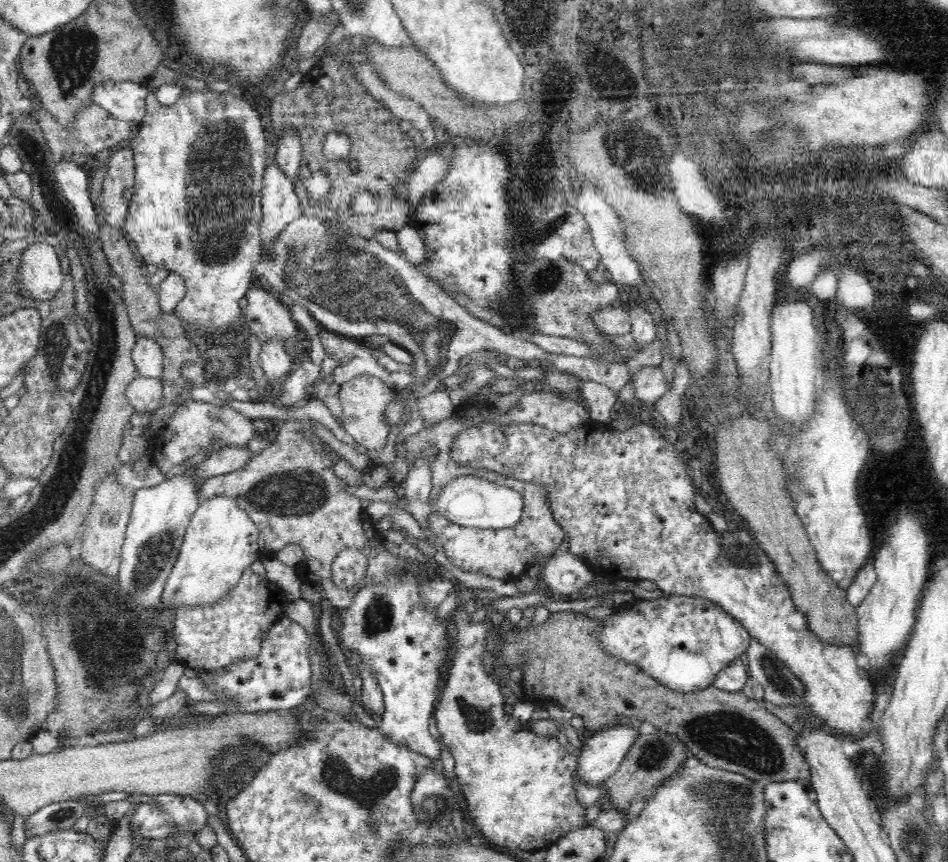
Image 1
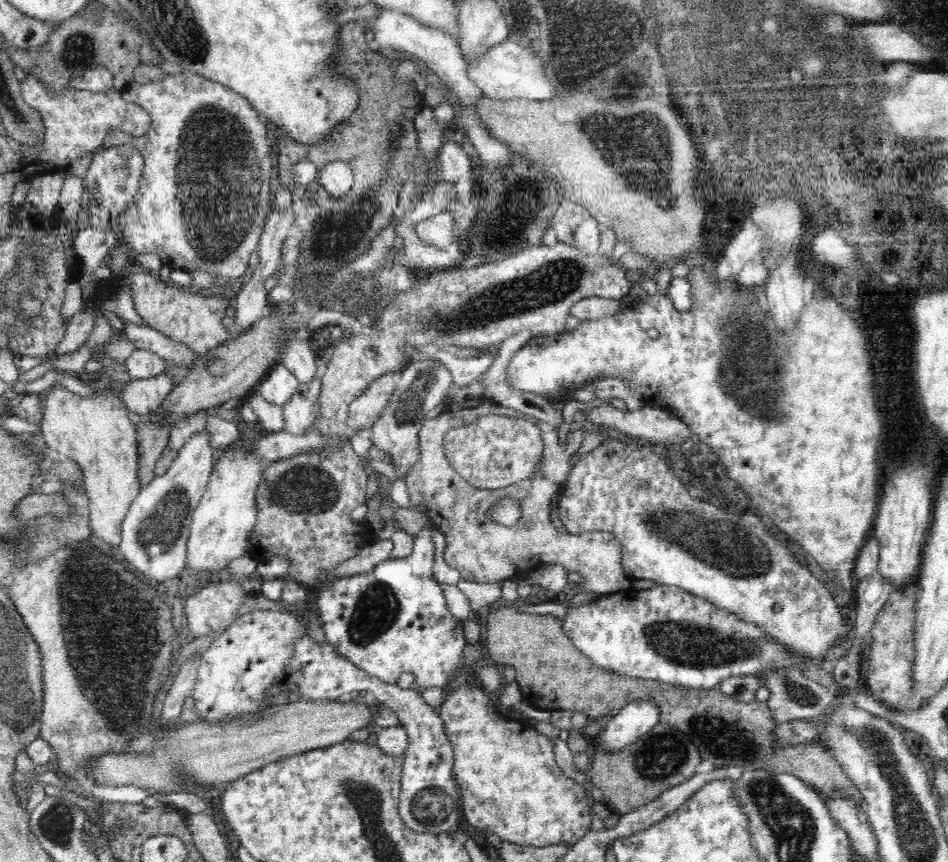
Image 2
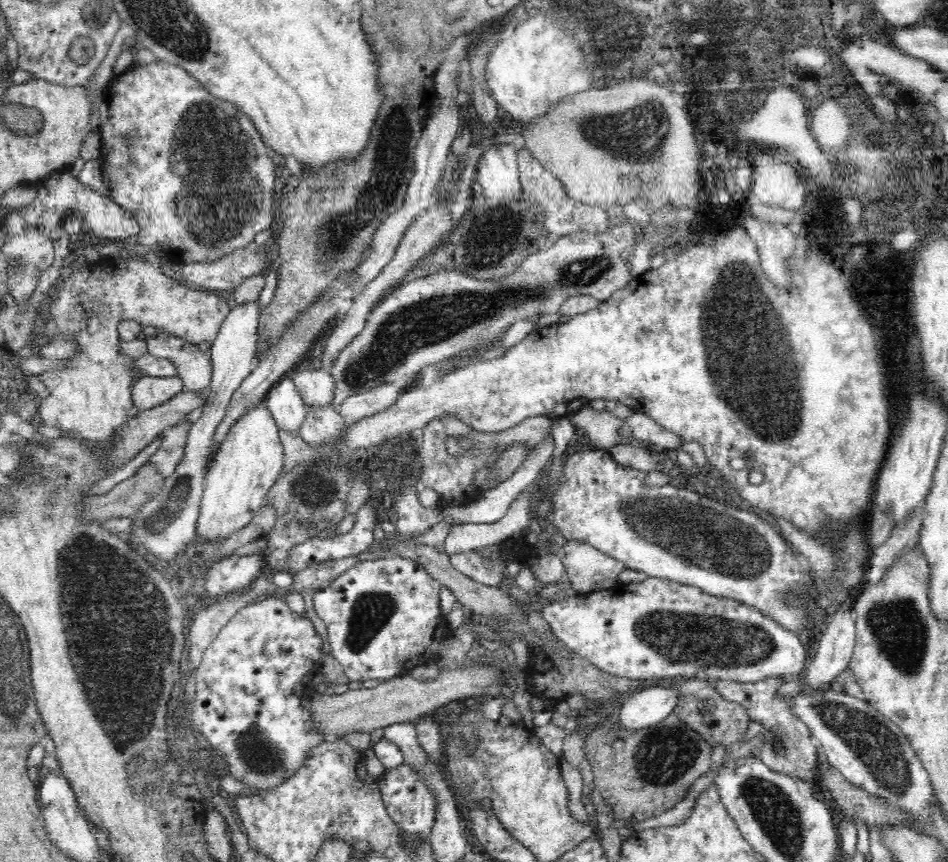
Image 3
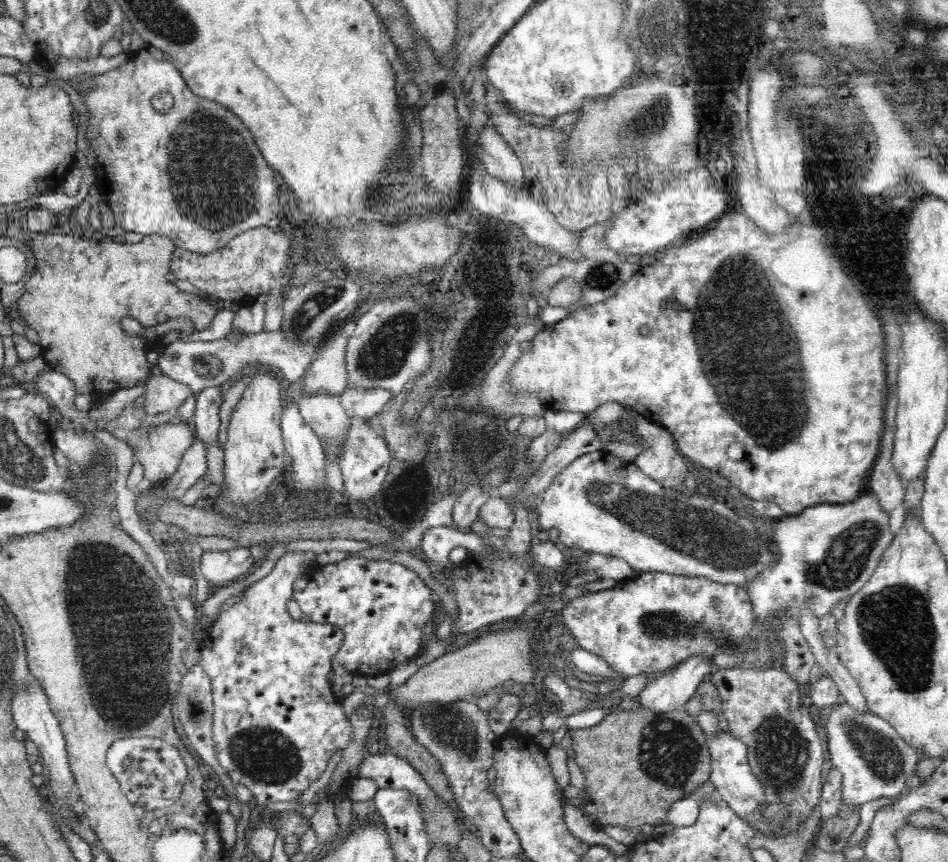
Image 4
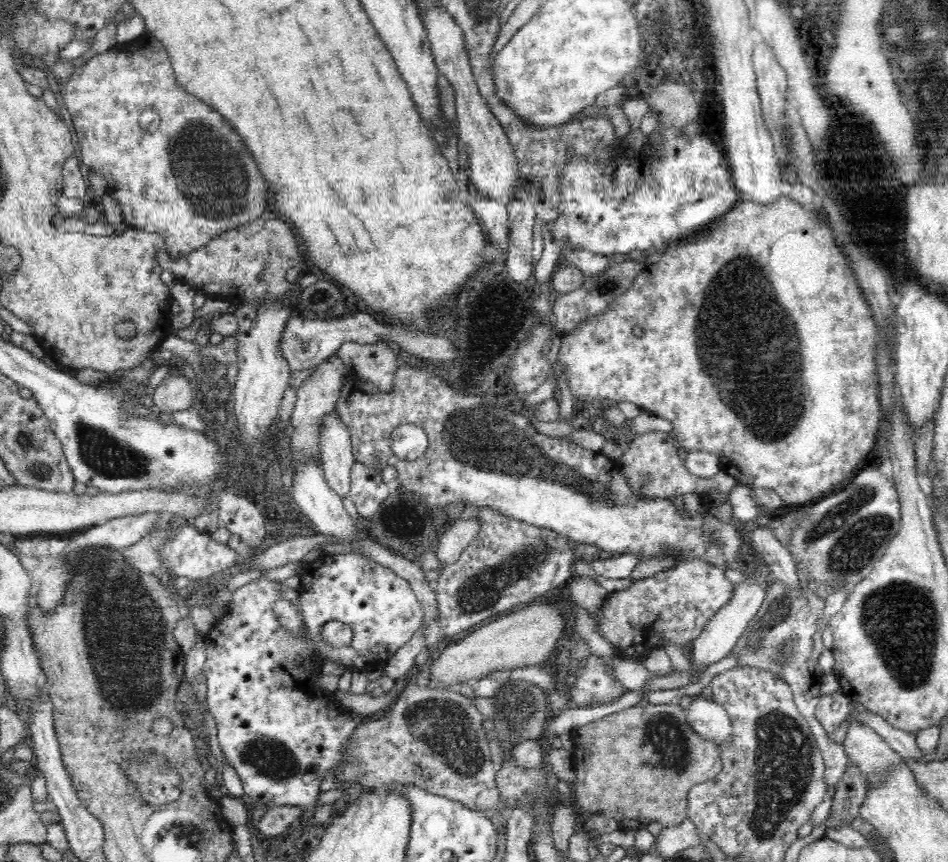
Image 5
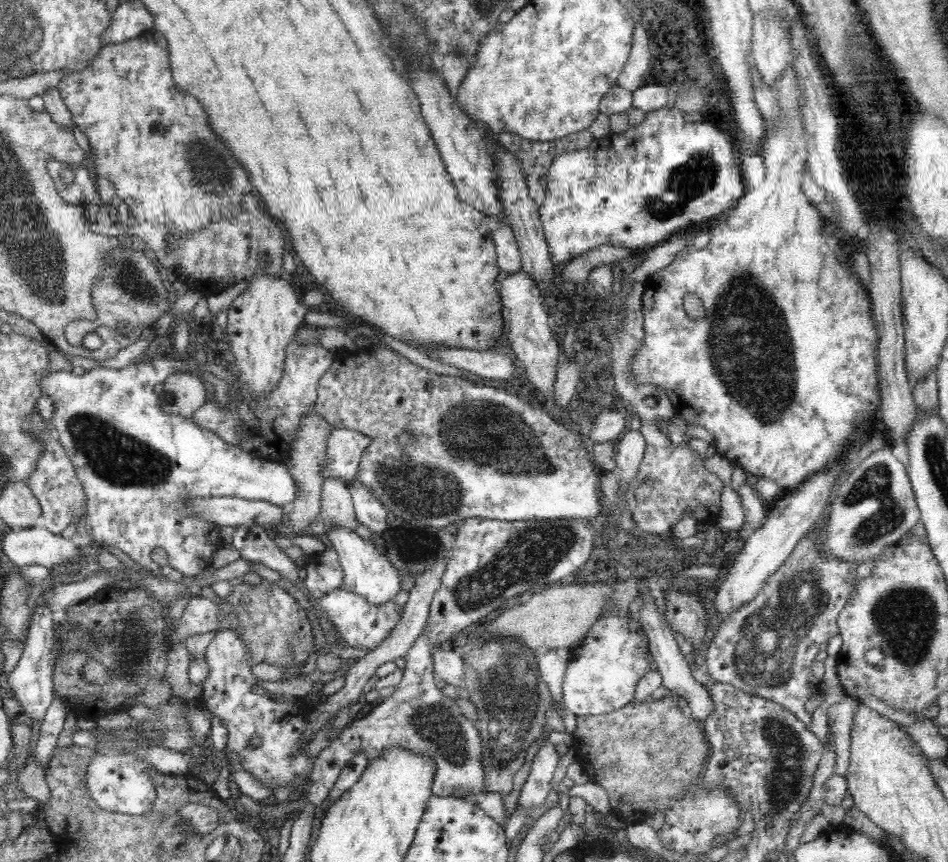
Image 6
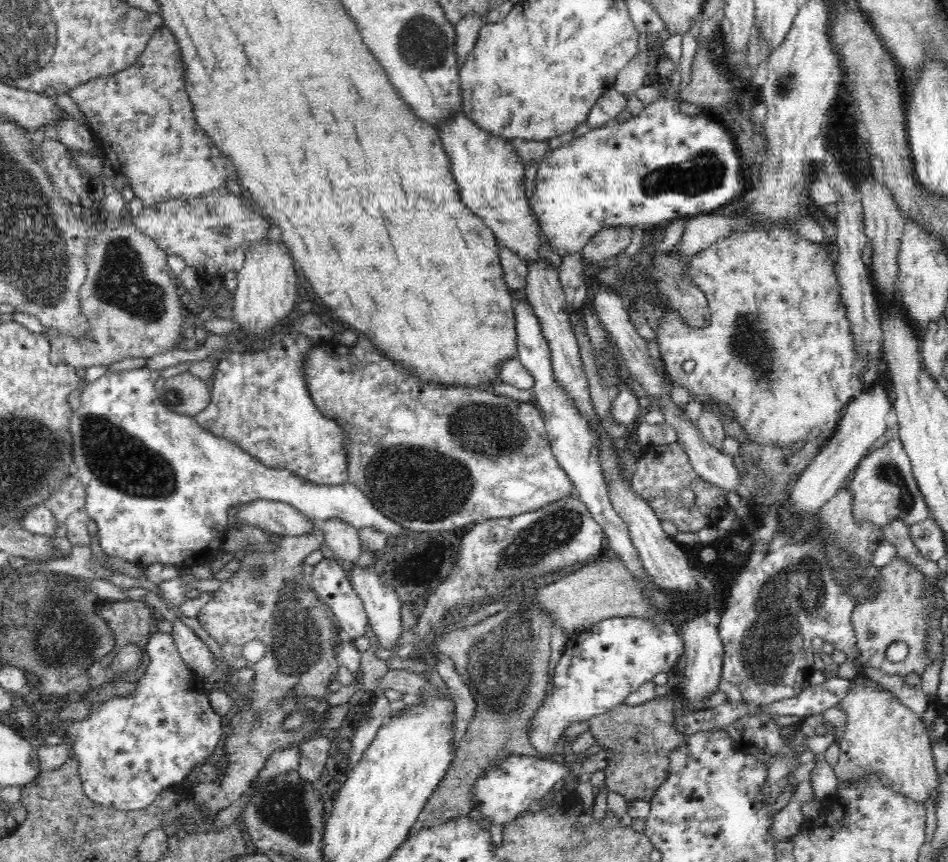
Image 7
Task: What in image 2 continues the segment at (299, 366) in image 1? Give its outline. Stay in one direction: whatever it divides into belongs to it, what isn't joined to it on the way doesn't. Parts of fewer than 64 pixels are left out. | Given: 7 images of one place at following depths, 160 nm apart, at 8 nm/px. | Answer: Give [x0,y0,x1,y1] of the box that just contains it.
[282,372,324,435]

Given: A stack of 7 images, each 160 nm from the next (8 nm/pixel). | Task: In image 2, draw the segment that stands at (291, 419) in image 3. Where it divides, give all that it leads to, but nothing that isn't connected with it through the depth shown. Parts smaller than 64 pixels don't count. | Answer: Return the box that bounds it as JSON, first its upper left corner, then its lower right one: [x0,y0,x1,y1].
[257,360,300,406]

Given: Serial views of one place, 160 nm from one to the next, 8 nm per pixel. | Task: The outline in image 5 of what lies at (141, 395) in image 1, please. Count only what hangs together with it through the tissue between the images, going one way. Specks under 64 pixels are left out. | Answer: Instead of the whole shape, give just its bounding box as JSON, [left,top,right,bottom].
[150,375,192,418]

